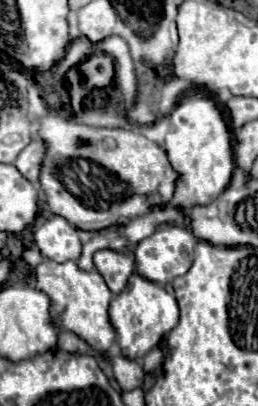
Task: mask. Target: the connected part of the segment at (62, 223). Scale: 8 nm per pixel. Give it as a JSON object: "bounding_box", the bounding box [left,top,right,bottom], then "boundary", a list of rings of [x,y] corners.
{"bounding_box":[35,216,81,262],"boundary":[[[53,216],[35,230],[35,242],[41,254],[53,262],[77,262],[81,256],[81,238],[77,232],[65,218]]]}

